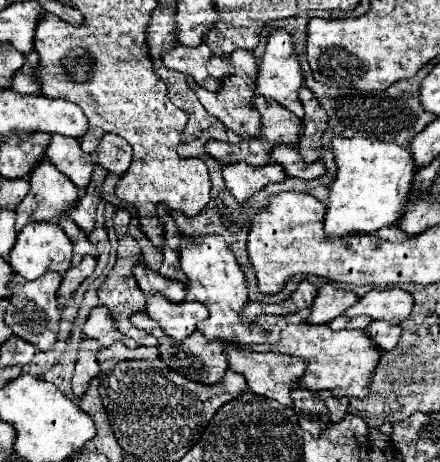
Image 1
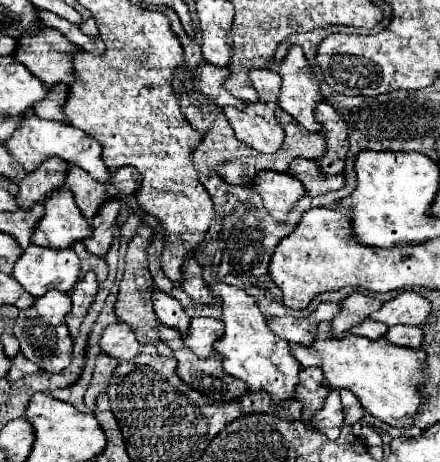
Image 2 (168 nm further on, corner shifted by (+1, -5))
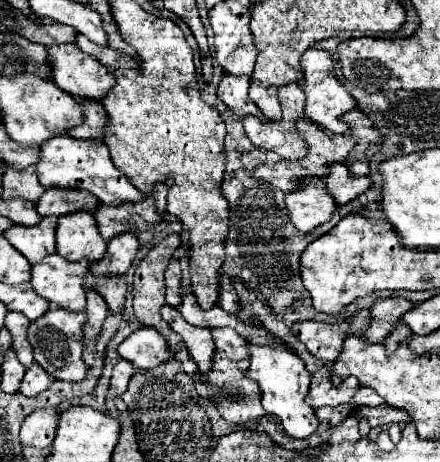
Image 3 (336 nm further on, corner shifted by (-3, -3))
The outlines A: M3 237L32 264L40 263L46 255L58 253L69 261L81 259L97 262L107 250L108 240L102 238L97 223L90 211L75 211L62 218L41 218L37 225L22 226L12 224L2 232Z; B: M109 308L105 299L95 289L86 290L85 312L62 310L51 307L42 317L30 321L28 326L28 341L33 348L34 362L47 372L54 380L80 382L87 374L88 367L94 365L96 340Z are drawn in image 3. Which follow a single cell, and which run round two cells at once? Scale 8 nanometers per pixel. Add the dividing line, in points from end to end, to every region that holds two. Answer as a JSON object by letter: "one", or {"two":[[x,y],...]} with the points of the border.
{"A":{"two":[[58,218],[55,223],[56,251]]},"B":{"two":[[84,312],[81,358],[87,367]]}}

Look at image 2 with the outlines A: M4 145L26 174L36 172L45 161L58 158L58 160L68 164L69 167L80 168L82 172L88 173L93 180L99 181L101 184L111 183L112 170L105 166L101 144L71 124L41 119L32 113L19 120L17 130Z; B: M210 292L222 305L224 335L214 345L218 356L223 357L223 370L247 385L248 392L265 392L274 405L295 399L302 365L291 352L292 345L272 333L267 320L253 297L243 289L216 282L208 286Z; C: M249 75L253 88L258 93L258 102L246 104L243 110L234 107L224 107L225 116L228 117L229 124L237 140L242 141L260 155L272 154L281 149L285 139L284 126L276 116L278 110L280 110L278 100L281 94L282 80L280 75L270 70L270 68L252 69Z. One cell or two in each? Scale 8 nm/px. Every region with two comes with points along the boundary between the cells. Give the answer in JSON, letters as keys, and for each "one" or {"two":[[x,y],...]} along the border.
{"A":"one","B":"one","C":"one"}

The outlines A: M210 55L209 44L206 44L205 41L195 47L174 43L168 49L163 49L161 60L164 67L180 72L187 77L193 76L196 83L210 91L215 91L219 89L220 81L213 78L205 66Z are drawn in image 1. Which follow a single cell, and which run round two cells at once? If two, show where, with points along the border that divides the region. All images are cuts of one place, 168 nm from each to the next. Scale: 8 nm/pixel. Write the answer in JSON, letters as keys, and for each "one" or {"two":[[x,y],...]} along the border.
{"A":"one"}

